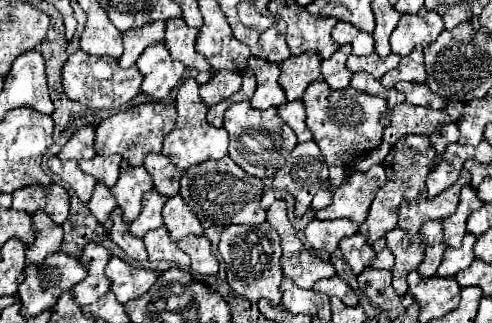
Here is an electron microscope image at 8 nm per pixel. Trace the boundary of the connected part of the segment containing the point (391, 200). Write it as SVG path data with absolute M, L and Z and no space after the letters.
M405 135L401 137L401 141L397 141L389 155L385 157L383 161L383 167L385 167L385 173L387 173L387 183L377 191L373 203L371 203L371 209L369 209L369 217L367 221L361 223L359 227L359 233L365 233L367 239L373 243L377 239L381 239L389 229L393 229L397 225L397 207L403 203L403 201L409 201L409 199L425 199L427 197L427 187L425 187L425 179L427 179L427 173L433 169L433 159L435 159L437 151L435 147L431 145L429 137L427 135Z

